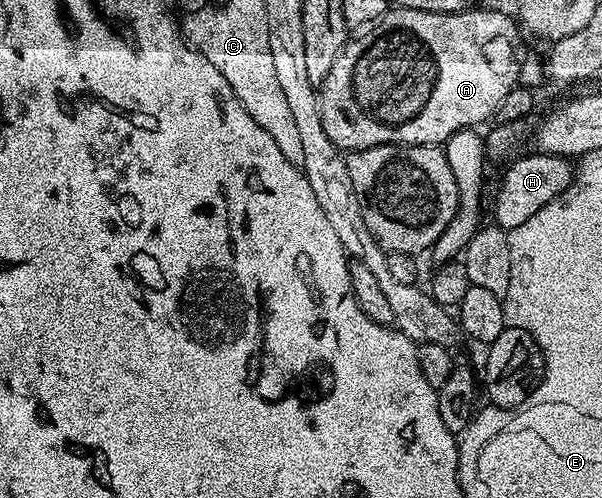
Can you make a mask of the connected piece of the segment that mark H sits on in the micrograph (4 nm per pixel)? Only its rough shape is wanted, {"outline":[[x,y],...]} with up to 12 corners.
{"outline":[[528,151],[505,171],[492,205],[505,231],[568,190],[569,158]]}

